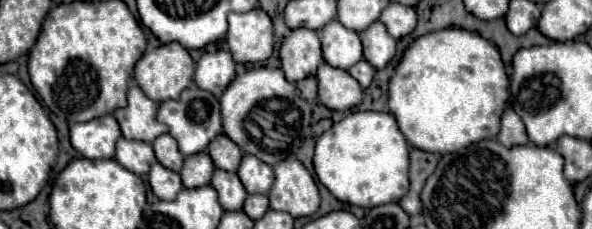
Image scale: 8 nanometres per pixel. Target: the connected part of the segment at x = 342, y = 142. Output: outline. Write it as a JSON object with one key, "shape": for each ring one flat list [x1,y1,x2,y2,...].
{"shape":[[354,111,344,119,334,123,316,143,314,155,314,171,322,185,342,203,358,205,370,209,374,205,384,205,386,201,400,201,408,191,408,143,398,129,396,117,392,113,376,113,376,111]]}

